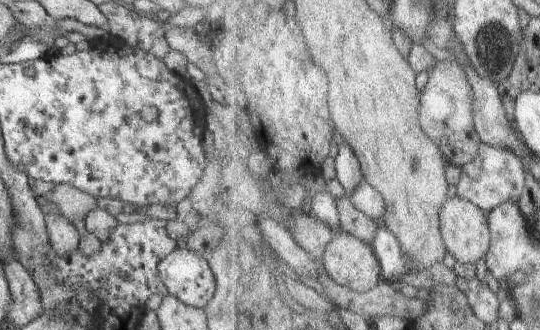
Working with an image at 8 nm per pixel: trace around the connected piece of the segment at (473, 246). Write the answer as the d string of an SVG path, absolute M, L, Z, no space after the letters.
M458 195L450 199L444 207L442 221L446 243L450 252L456 255L462 264L477 264L489 255L494 240L489 217L490 213L480 205Z

